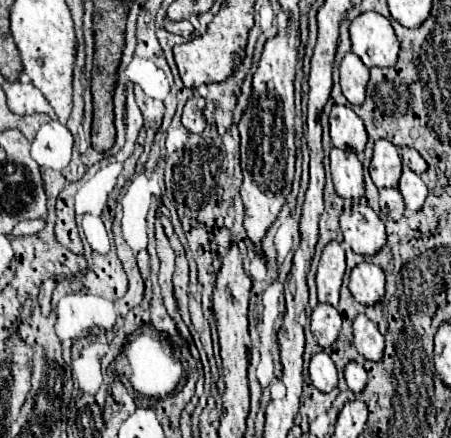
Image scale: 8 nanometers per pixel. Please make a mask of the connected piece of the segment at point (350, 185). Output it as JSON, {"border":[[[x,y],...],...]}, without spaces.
{"border":[[[331,148],[331,176],[341,198],[363,196],[363,166],[355,152]]]}

